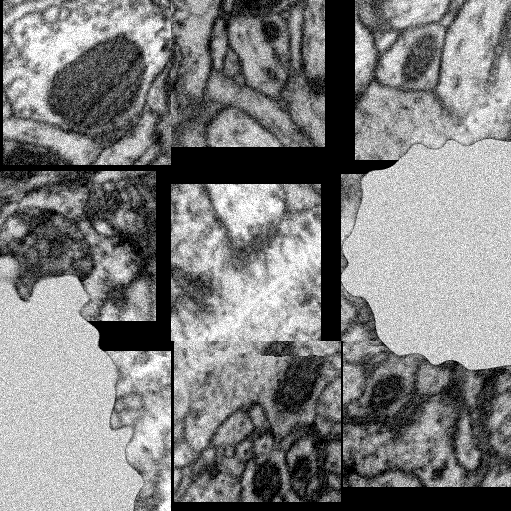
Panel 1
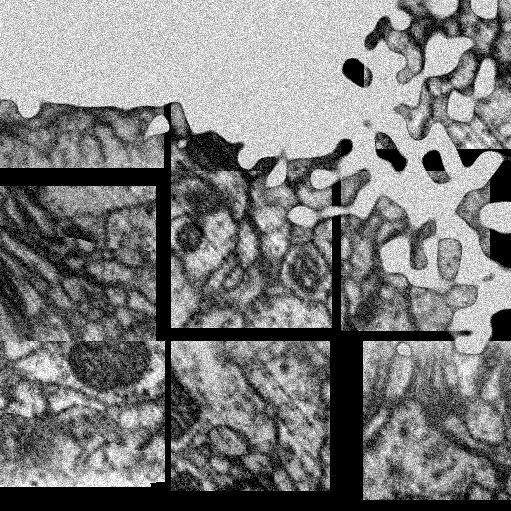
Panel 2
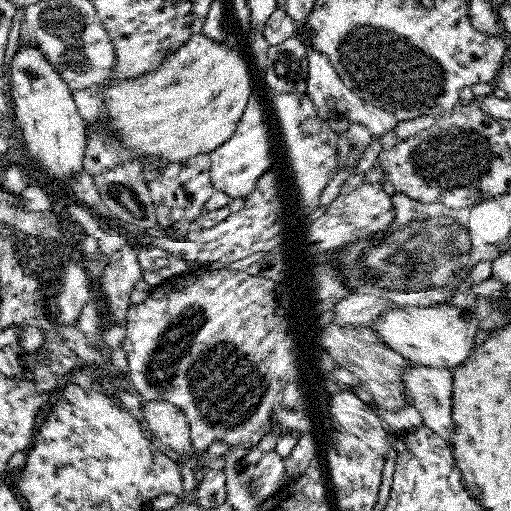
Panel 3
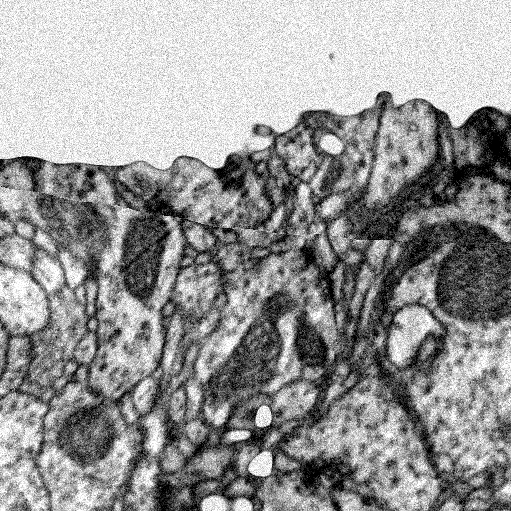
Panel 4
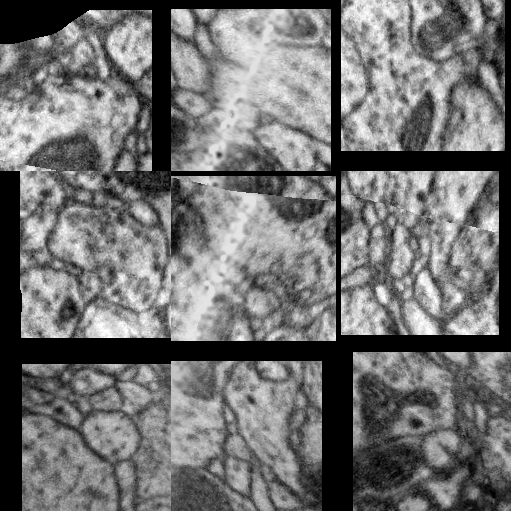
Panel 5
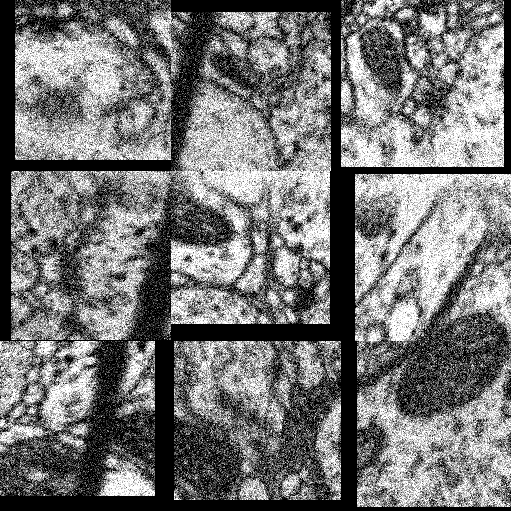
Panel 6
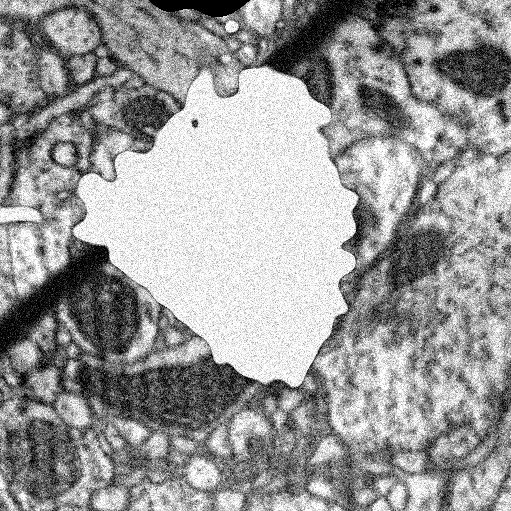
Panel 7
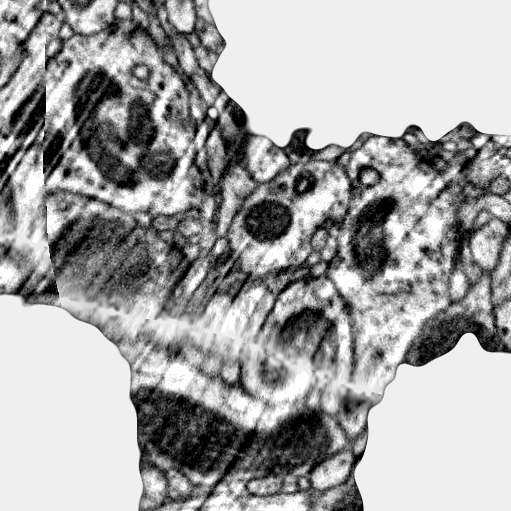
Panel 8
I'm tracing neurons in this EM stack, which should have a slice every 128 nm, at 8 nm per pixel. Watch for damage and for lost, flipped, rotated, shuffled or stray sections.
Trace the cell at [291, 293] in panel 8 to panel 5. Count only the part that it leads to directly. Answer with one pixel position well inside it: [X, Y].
[260, 406]

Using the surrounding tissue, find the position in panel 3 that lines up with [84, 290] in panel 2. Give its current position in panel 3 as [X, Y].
[102, 246]

